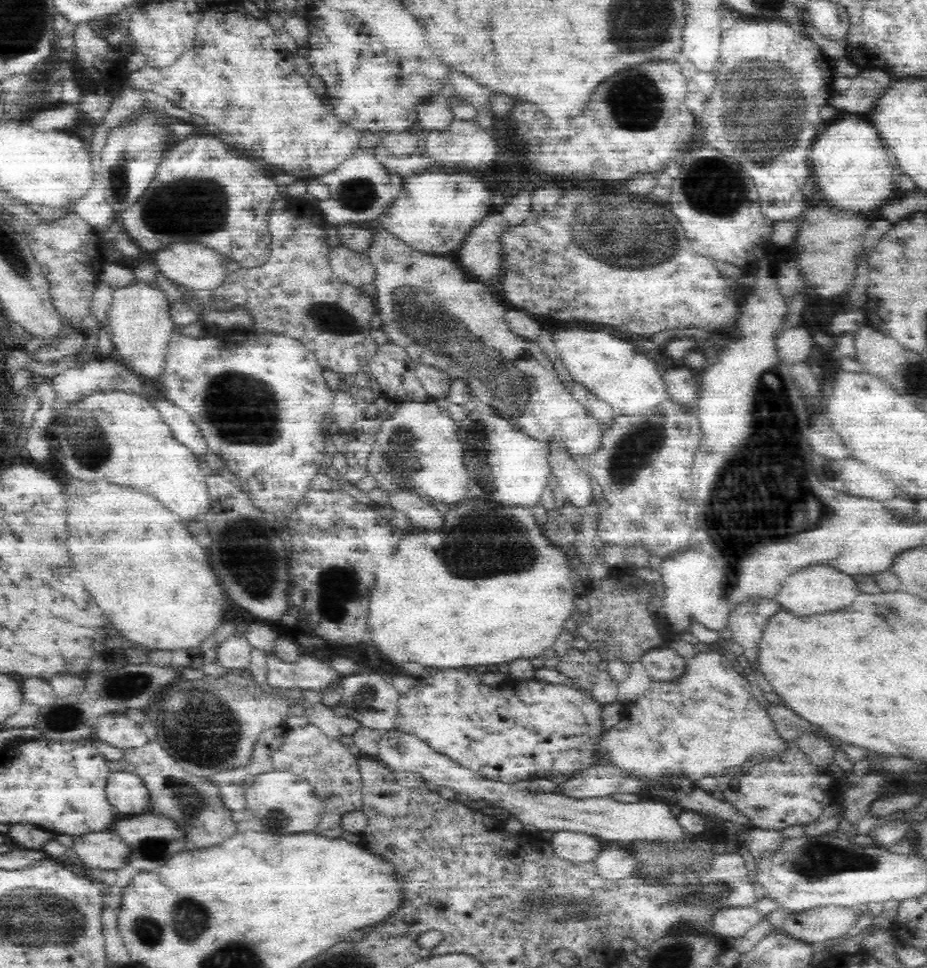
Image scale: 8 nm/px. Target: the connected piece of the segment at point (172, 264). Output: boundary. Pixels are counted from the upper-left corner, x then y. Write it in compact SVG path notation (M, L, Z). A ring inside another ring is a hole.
M199 243L165 245L159 251L151 253L149 257L158 267L160 277L167 285L175 291L186 290L190 293L196 289L210 290L220 286L227 270L232 266L229 257Z

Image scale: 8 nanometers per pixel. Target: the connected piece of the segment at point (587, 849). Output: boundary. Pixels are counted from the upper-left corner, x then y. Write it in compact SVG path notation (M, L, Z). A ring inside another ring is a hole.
M555 831L549 835L556 852L559 852L560 856L574 861L596 858L605 847L604 844L608 844L598 836L583 832Z

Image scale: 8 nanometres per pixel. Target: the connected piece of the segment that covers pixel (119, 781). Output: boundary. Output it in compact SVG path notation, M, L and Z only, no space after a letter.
M126 770L109 773L107 797L122 817L149 812L152 808L153 796L144 782L141 776Z

